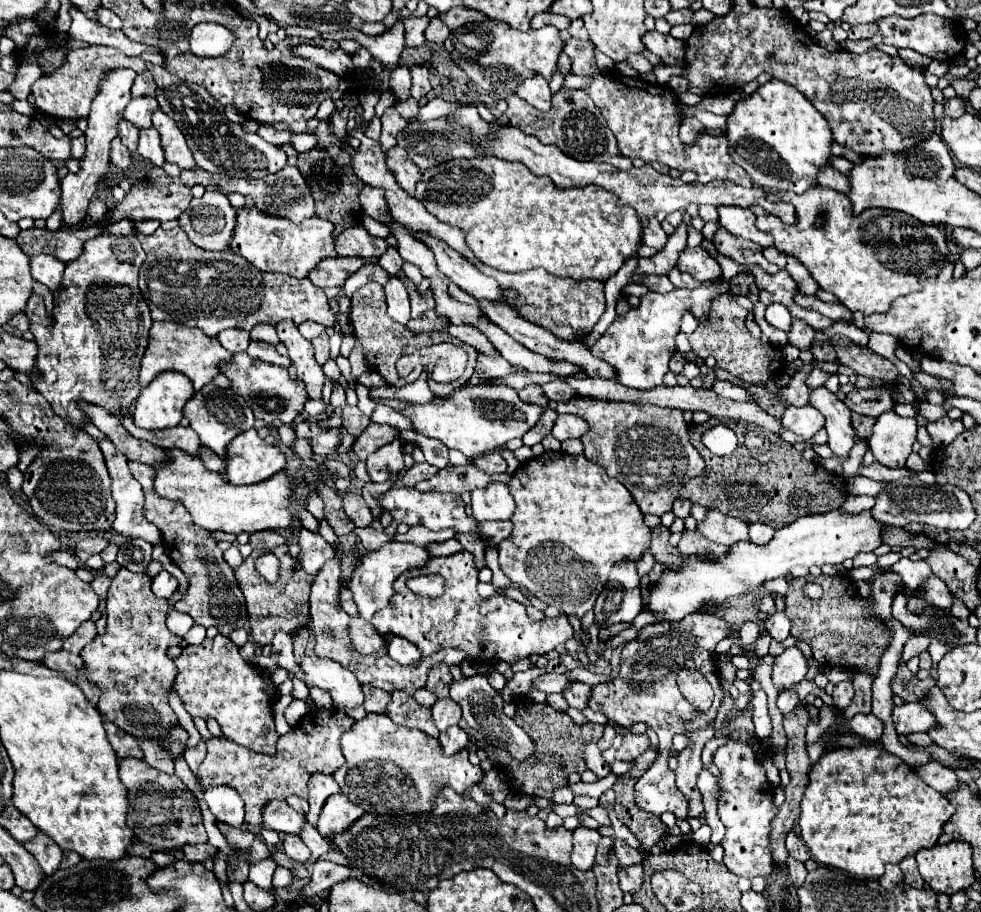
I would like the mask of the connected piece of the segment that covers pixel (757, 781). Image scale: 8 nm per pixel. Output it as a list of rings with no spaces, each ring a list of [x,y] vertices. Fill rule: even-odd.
[[[751,706],[733,714],[733,718],[723,728],[723,736],[727,740],[723,742],[723,746],[719,746],[719,750],[713,756],[713,764],[721,772],[717,776],[717,786],[721,788],[719,802],[717,802],[717,814],[727,830],[725,838],[721,840],[721,846],[725,850],[723,862],[729,868],[729,872],[749,878],[749,880],[753,880],[755,876],[769,878],[775,872],[775,862],[773,862],[771,848],[769,848],[769,836],[771,836],[771,820],[775,818],[775,814],[779,810],[773,804],[773,788],[771,788],[771,798],[767,794],[769,784],[767,784],[765,768],[761,766],[761,762],[757,758],[759,742],[757,742],[757,734],[755,734],[751,716],[753,716]],[[735,730],[745,730],[751,736],[751,742],[741,742],[741,740],[729,738],[731,732],[735,732]]]

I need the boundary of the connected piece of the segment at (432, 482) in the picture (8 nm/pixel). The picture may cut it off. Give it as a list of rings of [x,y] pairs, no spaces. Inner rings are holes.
[[[471,462],[465,466],[447,466],[443,470],[439,470],[433,478],[419,482],[415,488],[421,492],[455,492],[455,494],[463,494],[463,492],[473,492],[475,488],[485,488],[491,482],[503,482],[509,484],[511,474],[503,472],[503,474],[485,474],[483,470],[477,470]]]

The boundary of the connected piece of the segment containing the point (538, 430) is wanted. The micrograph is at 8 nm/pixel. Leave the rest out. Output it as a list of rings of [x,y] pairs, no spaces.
[[[553,408],[545,410],[545,414],[541,416],[541,422],[537,422],[537,426],[533,426],[533,430],[529,430],[529,434],[523,436],[523,444],[525,444],[525,446],[535,446],[535,444],[539,444],[539,442],[551,432],[555,418],[557,418],[557,412],[555,412]]]

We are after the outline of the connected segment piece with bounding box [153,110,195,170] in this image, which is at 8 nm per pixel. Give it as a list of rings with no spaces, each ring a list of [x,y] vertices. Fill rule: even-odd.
[[[161,110],[153,114],[153,126],[161,134],[161,146],[165,150],[165,160],[177,164],[181,170],[191,170],[195,166],[193,154],[185,142],[183,132],[175,126],[175,122],[165,116]]]

